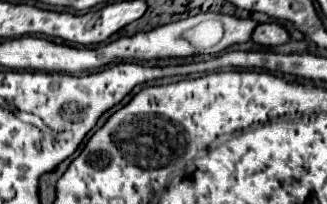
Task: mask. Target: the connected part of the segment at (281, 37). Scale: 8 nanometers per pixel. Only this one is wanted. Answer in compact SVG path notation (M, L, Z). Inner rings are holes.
M270 22L270 24L258 24L256 30L252 32L252 42L260 44L260 46L280 46L288 40L288 32L278 26L276 22Z

